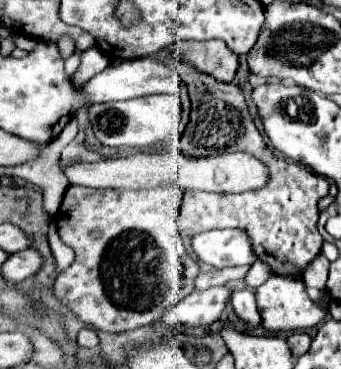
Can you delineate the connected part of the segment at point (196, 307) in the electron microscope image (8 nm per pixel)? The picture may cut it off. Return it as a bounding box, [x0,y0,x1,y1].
[163,286,231,326]

